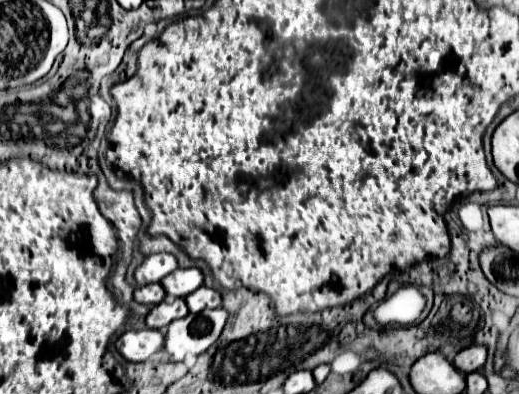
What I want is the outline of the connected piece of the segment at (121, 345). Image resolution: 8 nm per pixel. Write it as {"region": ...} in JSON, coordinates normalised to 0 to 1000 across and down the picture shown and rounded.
{"region":[[[264,835],[264,840],[241,840],[222,865],[225,891],[245,916],[283,916],[299,896],[314,886],[314,840],[306,835]]]}

